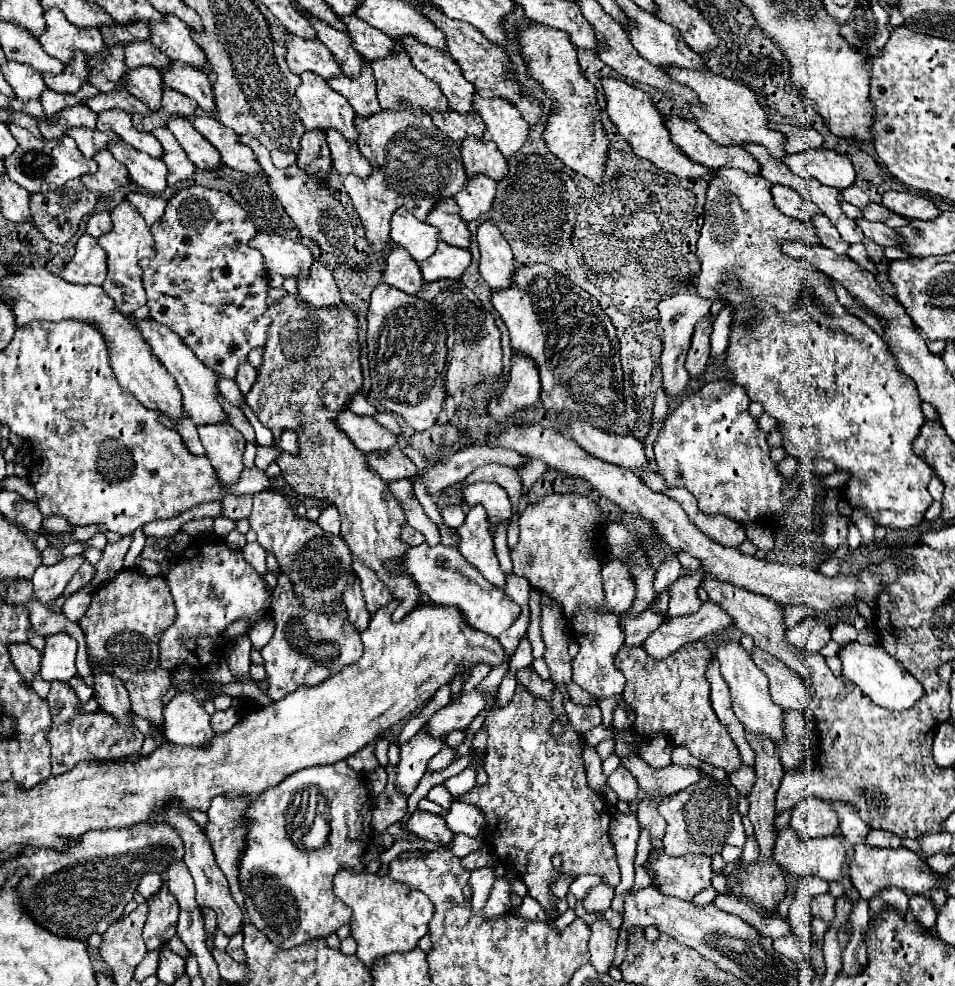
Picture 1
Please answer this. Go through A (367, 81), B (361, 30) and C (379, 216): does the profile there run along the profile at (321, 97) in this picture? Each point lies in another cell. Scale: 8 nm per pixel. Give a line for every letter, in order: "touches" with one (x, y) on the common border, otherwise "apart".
A: touches (341, 95)
B: apart
C: touches (355, 129)

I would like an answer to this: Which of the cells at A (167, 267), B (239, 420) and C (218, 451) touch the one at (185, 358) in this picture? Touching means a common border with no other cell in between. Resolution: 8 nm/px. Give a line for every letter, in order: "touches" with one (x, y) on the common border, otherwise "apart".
A: touches (186, 345)
B: touches (223, 408)
C: touches (212, 423)

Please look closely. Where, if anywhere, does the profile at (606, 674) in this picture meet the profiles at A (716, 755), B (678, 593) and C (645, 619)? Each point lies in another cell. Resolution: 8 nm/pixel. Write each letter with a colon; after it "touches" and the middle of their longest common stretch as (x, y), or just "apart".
A: touches (619, 669)
B: apart
C: touches (622, 628)

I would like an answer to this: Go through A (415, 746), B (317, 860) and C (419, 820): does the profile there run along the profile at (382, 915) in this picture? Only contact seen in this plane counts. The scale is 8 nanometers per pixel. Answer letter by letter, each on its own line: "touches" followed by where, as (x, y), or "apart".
A: apart
B: touches (337, 896)
C: apart

